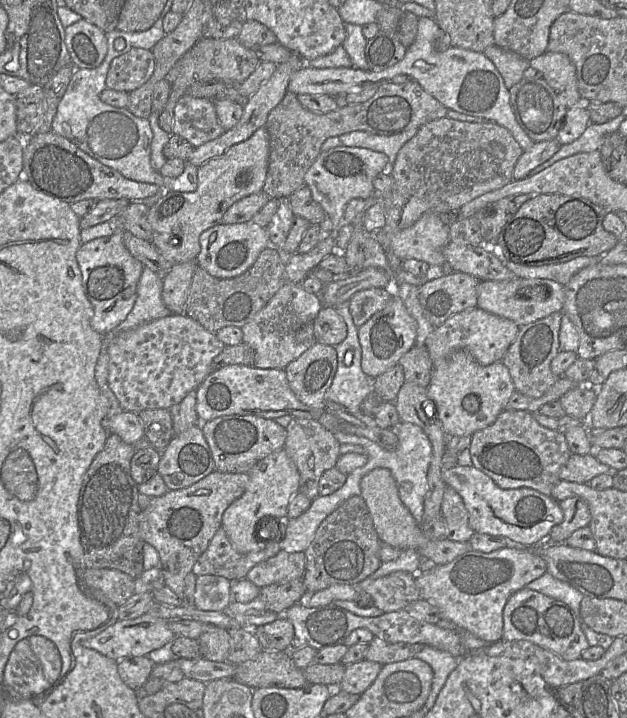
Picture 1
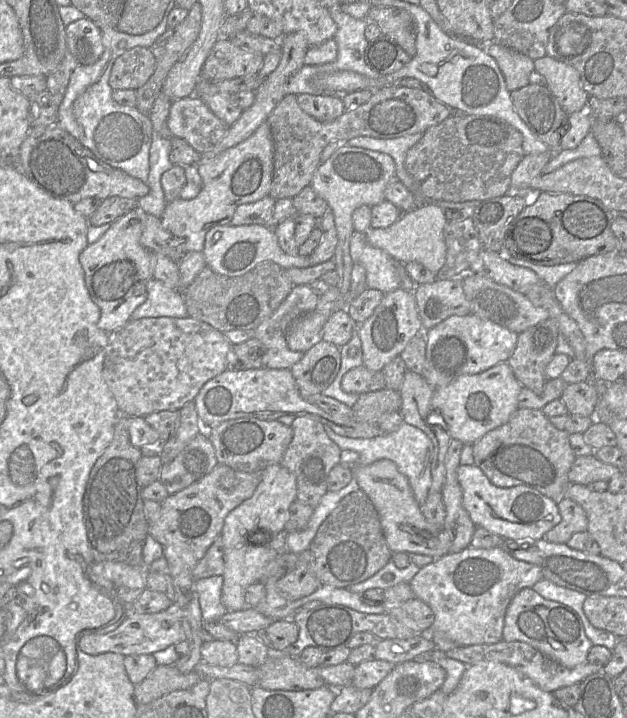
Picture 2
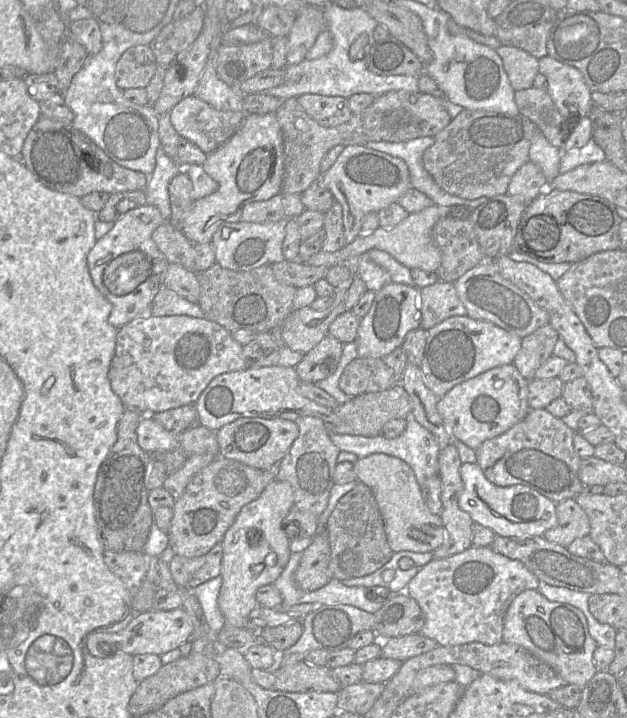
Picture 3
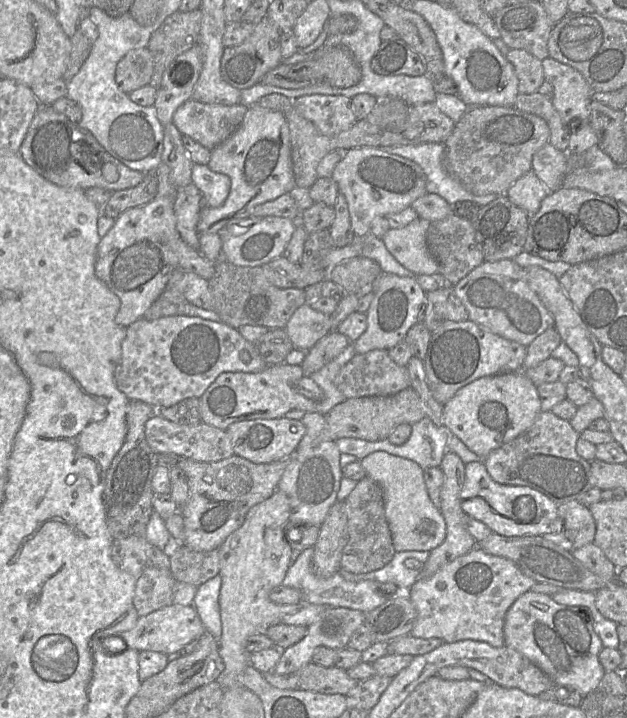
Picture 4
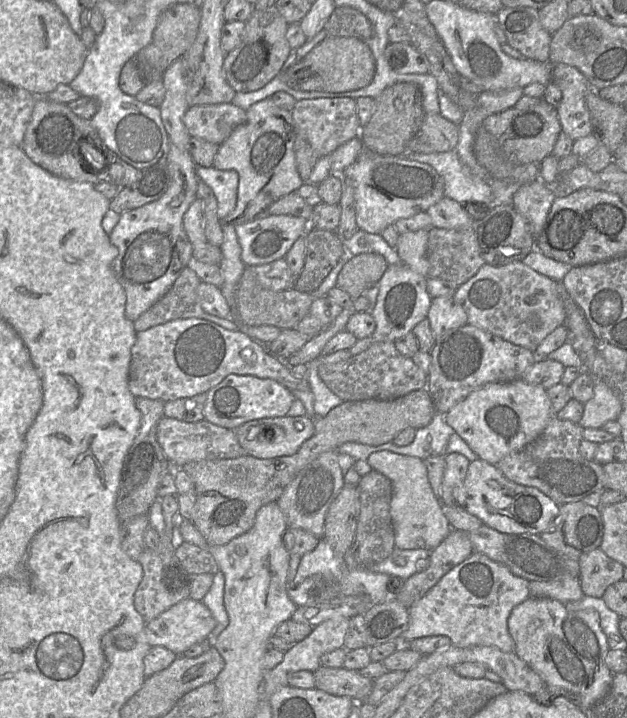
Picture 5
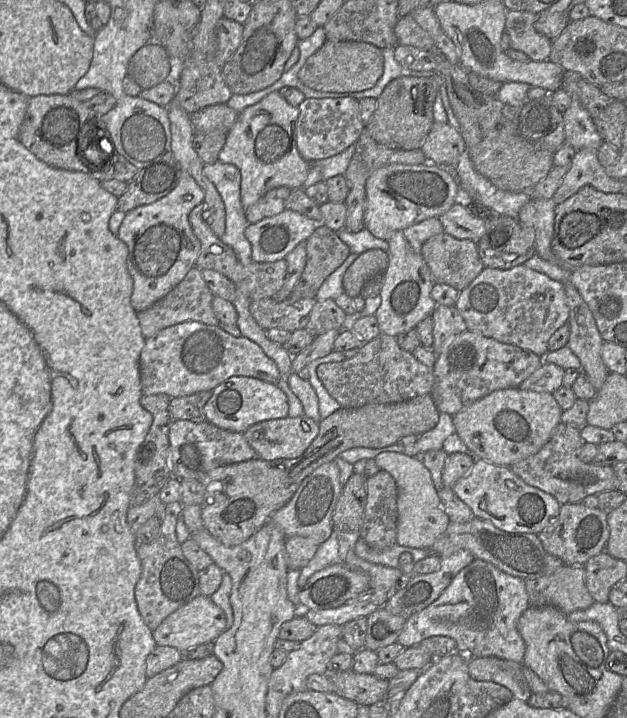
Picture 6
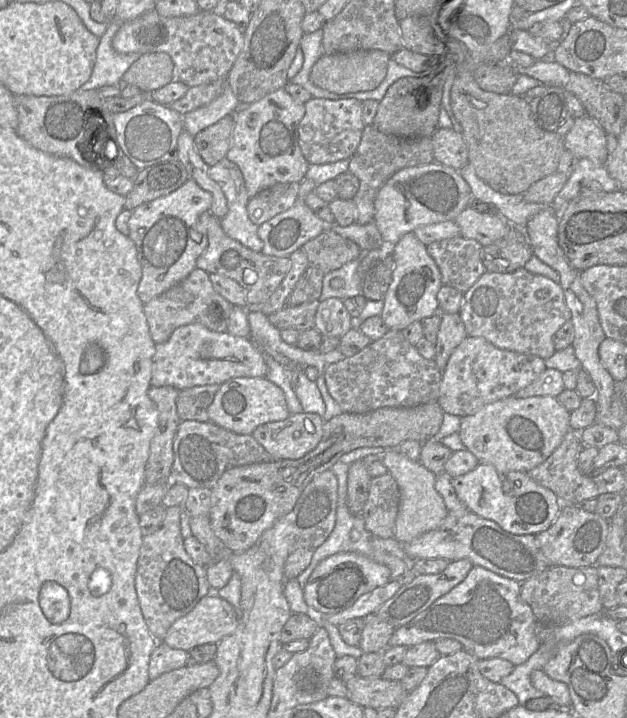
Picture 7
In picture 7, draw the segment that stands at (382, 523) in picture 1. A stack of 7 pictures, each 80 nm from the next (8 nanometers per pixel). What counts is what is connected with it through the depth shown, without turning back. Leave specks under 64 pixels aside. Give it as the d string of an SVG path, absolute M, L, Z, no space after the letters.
M387 452L381 462L396 481L400 491L399 510L394 527L394 538L409 543L425 532L437 528L448 514L442 497L435 490L435 475L420 461L410 460L399 452Z

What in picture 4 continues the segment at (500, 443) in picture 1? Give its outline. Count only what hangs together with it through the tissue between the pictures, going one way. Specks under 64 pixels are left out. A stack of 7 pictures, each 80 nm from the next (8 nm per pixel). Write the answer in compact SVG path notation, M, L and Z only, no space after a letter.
M540 412L533 425L515 439L491 451L482 461L490 477L497 483L525 486L537 490L560 505L581 497L593 488L590 461L576 452L580 434L568 420L553 413Z

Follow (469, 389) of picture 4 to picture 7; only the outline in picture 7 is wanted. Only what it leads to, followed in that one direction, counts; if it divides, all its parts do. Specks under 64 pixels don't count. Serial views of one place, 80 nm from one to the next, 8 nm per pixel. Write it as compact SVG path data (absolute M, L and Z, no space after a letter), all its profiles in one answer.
M553 396L507 397L461 418L459 437L479 463L490 464L499 472L527 473L543 463L571 430L570 412Z

